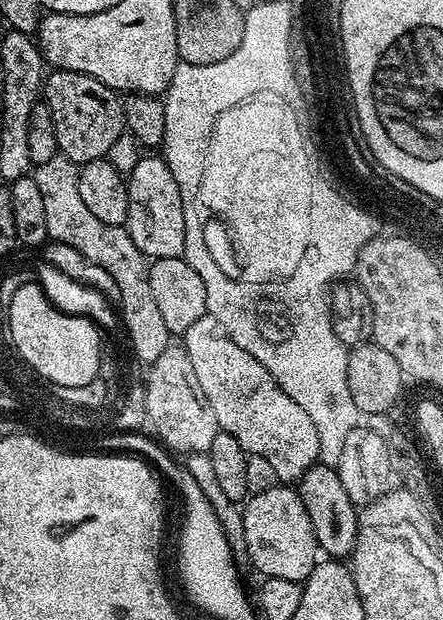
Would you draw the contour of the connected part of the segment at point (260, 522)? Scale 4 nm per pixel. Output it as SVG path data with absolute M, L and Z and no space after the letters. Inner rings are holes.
M277 485L274 489L266 489L266 493L251 496L243 504L242 510L251 566L256 566L261 576L270 579L286 577L286 581L303 584L317 565L318 548L299 490L288 485Z

